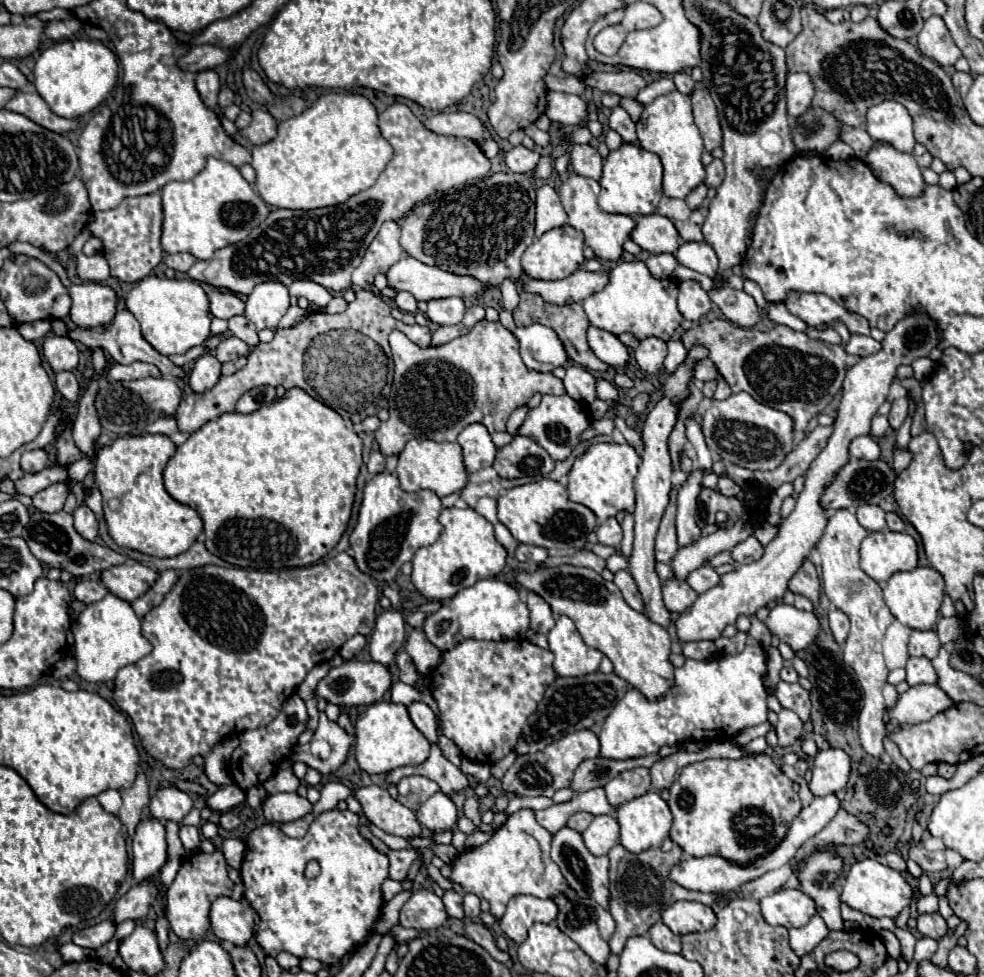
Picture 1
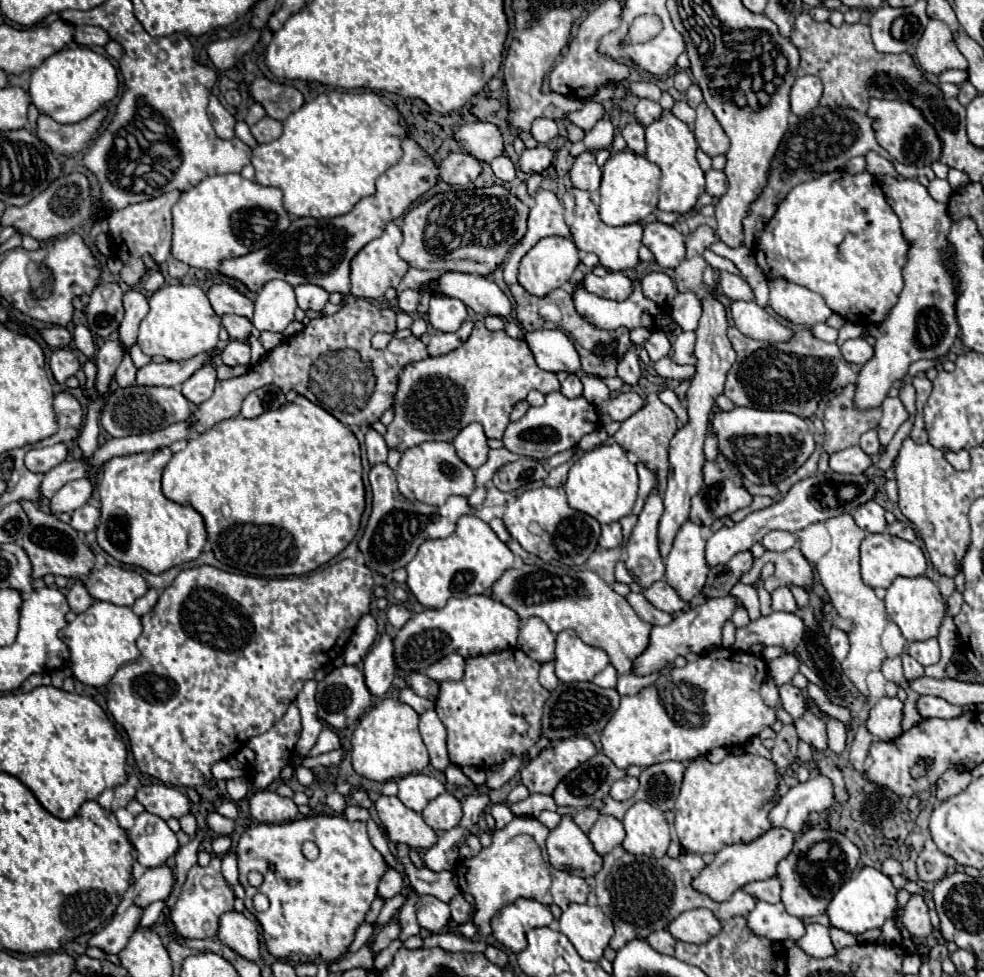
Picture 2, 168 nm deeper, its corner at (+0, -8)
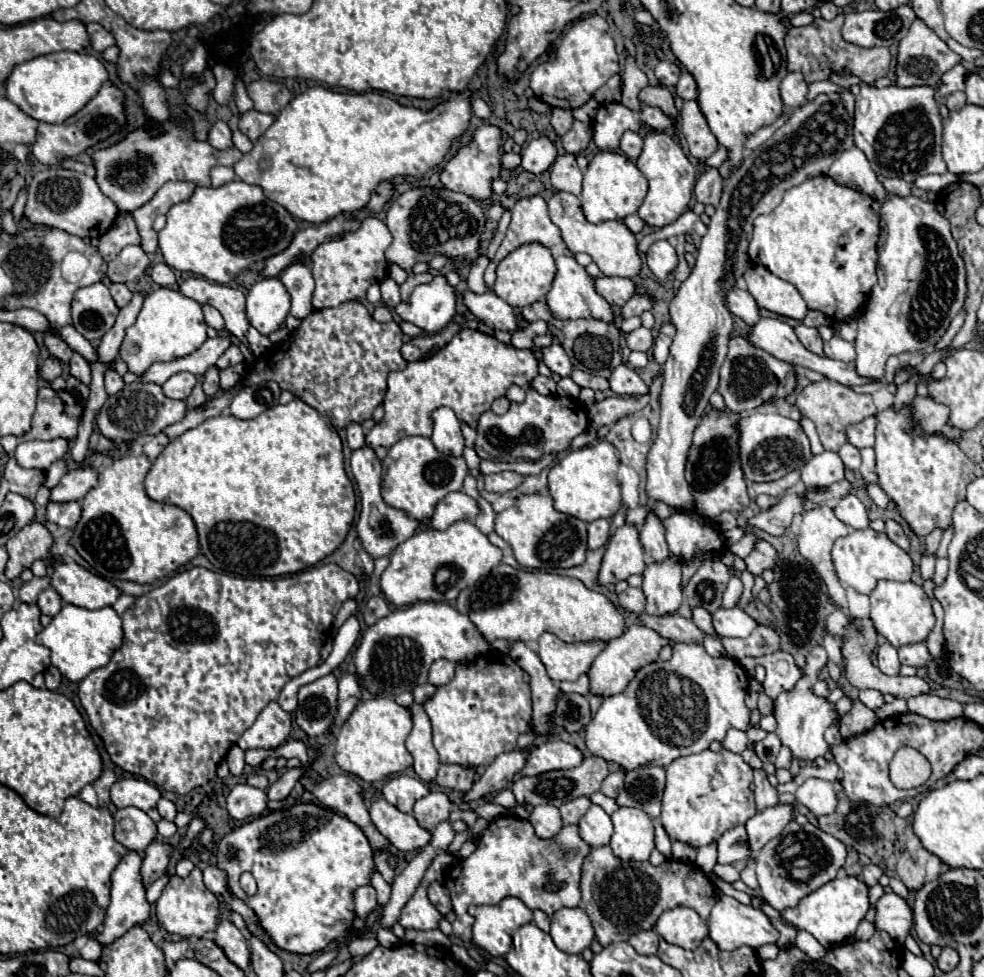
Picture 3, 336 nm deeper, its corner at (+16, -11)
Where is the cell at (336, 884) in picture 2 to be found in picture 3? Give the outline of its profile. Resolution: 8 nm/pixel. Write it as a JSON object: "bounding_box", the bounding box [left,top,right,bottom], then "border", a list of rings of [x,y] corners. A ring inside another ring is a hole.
{"bounding_box":[216,802,374,954],"border":[[[304,802],[292,804],[284,810],[262,814],[252,822],[246,822],[240,828],[232,830],[218,842],[216,858],[218,866],[228,872],[230,890],[256,912],[256,916],[260,918],[260,926],[268,932],[274,944],[282,950],[296,954],[320,952],[328,944],[350,932],[354,912],[354,890],[360,888],[362,884],[370,884],[370,878],[374,874],[372,846],[362,828],[330,808]],[[272,842],[292,842],[292,844],[272,850]],[[228,848],[234,848],[232,858],[228,856]],[[246,870],[252,872],[258,884],[254,896],[248,896],[238,882],[240,874]]]}

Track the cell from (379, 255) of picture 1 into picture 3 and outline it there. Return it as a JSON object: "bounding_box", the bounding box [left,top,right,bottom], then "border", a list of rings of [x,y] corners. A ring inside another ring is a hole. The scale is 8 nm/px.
{"bounding_box":[312,216,392,310],"border":[[[366,216],[358,230],[342,232],[338,238],[330,238],[322,242],[312,252],[312,276],[316,280],[316,290],[312,304],[316,310],[338,306],[348,300],[366,300],[366,290],[374,282],[382,282],[388,278],[388,262],[384,258],[384,250],[390,246],[392,234],[386,224],[376,216]]]}

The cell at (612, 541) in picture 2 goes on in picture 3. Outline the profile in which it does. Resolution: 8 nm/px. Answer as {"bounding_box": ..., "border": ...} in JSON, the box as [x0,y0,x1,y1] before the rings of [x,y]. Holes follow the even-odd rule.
{"bounding_box":[588,520,610,550],"border":[[[594,520],[588,524],[588,548],[596,550],[610,538],[610,520]]]}

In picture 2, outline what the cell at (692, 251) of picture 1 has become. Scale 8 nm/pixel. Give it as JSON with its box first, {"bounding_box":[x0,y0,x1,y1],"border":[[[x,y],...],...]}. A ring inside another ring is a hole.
{"bounding_box":[716,271,754,301],"border":[[[716,271],[716,283],[730,299],[744,299],[744,301],[754,299],[750,285],[742,281],[738,275],[732,275],[728,271]]]}

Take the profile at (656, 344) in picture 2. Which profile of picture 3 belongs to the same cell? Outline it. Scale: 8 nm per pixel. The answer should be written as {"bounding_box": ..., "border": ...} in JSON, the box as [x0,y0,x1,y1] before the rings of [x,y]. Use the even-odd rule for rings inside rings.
{"bounding_box":[626,326,654,352],"border":[[[640,326],[638,330],[634,330],[634,332],[630,332],[630,334],[626,336],[626,346],[628,346],[630,350],[642,350],[642,352],[648,352],[648,350],[652,348],[652,344],[654,344],[652,332],[646,330],[644,326]]]}

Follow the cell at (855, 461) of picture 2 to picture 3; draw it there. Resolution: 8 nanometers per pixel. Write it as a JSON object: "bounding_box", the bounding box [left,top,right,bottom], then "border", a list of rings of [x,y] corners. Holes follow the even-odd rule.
{"bounding_box":[800,452,844,490],"border":[[[822,452],[800,468],[800,480],[806,490],[828,488],[830,484],[844,478],[844,464],[836,452]]]}

